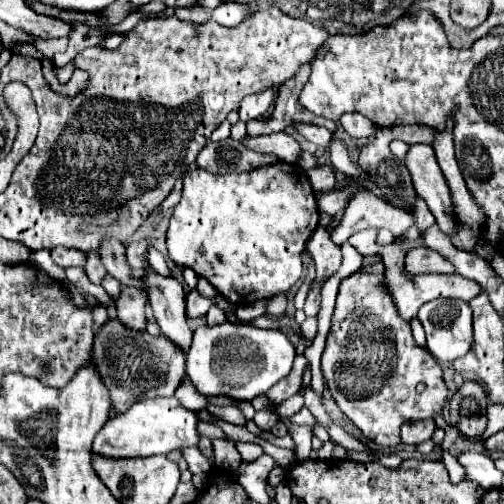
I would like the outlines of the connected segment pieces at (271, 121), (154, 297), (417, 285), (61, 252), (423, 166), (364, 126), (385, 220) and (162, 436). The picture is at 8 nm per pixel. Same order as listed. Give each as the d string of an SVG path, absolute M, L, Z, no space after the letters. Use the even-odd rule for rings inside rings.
M301 66L301 70L289 82L281 84L271 116L265 120L247 122L249 136L283 132L285 128L293 128L295 124L317 124L317 126L325 126L331 132L337 130L335 122L329 122L325 118L317 118L315 114L309 114L305 108L301 108L297 96L301 94L305 82L309 80L309 74L311 74L311 66Z
M151 266L141 276L147 288L147 298L153 308L153 316L165 336L169 336L183 352L189 350L189 338L193 336L185 318L185 288L171 276L157 274Z
M389 244L383 252L383 262L385 262L385 288L387 292L393 296L393 302L397 306L397 312L399 316L409 324L417 310L425 304L425 302L431 302L435 298L459 298L459 300L473 300L479 292L481 292L481 286L475 282L475 280L469 280L469 278L463 278L461 274L417 274L417 278L409 278L409 274L405 274L405 268L401 266L401 260L403 260L405 252L401 248L401 244Z
M65 246L53 248L51 250L51 258L61 268L67 268L67 266L85 266L85 254L81 254L81 250L69 250Z
M411 144L405 166L411 172L417 196L427 202L439 228L449 234L453 228L453 202L449 198L449 186L445 186L445 178L441 178L441 168L433 158L433 148L427 144Z
M345 113L341 116L341 126L353 138L372 138L375 134L375 125L359 113Z
M363 188L355 192L347 202L341 224L331 230L331 240L335 244L343 244L357 230L387 228L395 236L395 242L401 242L403 234L411 228L411 224L411 214L397 210L397 206L389 206L385 200Z
M151 398L133 404L125 414L115 414L107 424L97 432L93 442L95 454L107 454L113 458L141 458L153 454L169 454L177 448L197 446L199 432L197 424L201 422L197 410L181 406L181 402L171 398Z

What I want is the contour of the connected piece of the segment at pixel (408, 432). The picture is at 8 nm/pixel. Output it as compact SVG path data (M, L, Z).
M417 420L417 422L407 422L401 426L401 442L403 444L421 444L429 440L435 432L435 422L433 420Z

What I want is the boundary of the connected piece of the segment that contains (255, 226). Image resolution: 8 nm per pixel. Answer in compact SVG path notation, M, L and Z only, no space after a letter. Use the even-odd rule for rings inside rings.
M277 162L245 174L211 174L189 168L181 202L173 208L167 228L167 252L177 268L191 268L207 278L231 304L243 306L287 292L301 278L301 252L319 224L317 200L305 170L297 164Z

